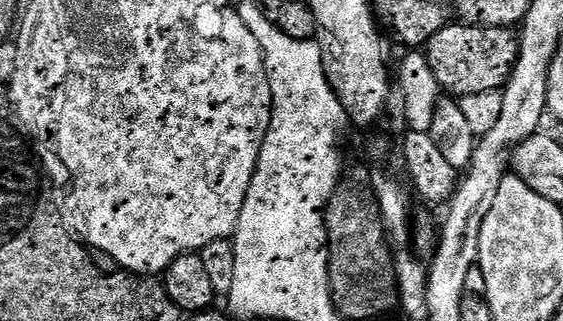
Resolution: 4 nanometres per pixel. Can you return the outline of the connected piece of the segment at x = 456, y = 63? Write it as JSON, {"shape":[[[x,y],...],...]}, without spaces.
{"shape":[[[449,24],[428,42],[426,53],[434,76],[438,76],[441,91],[462,99],[474,96],[474,92],[503,91],[512,76],[516,59],[520,57],[520,44],[509,28]]]}

